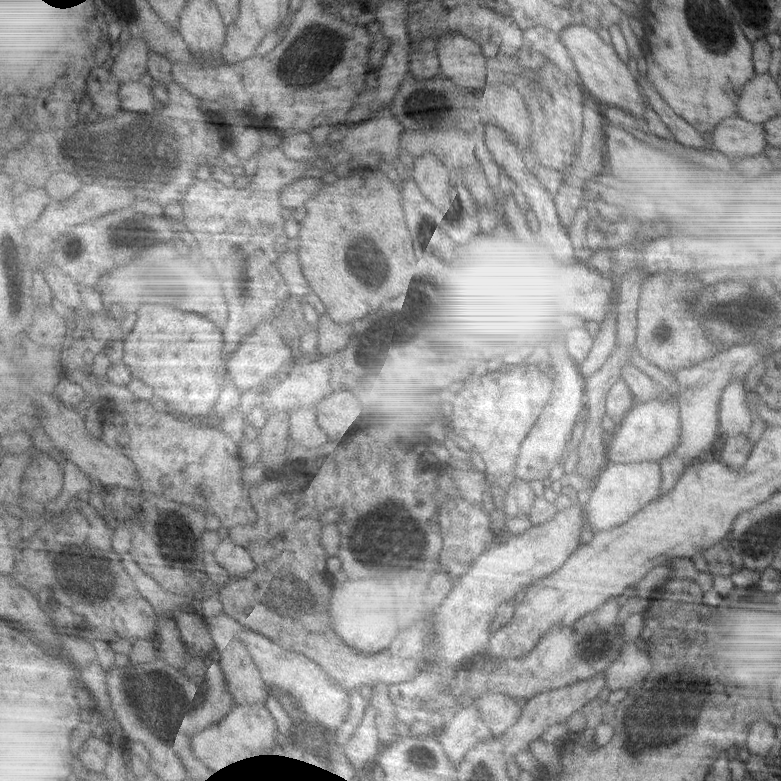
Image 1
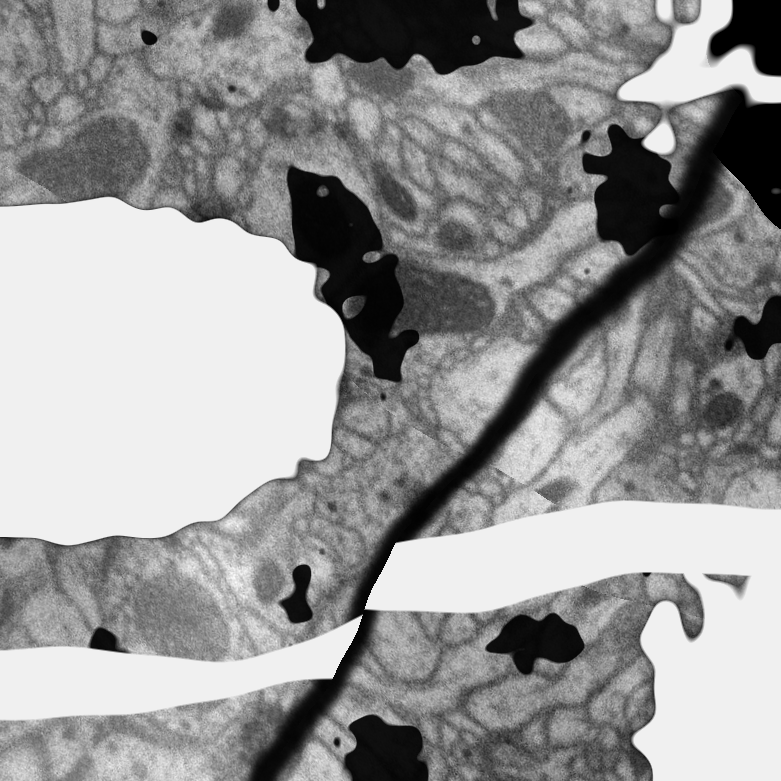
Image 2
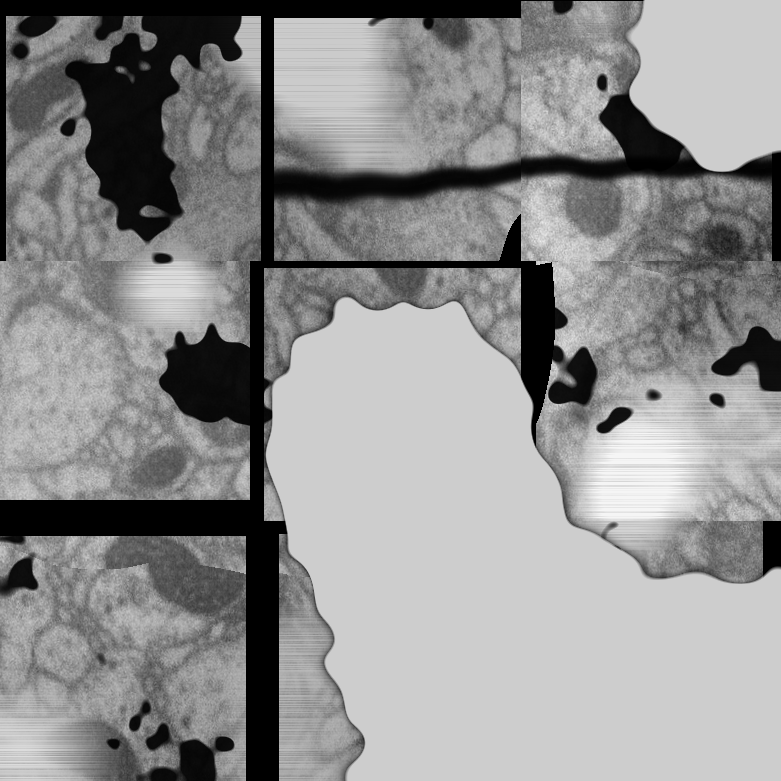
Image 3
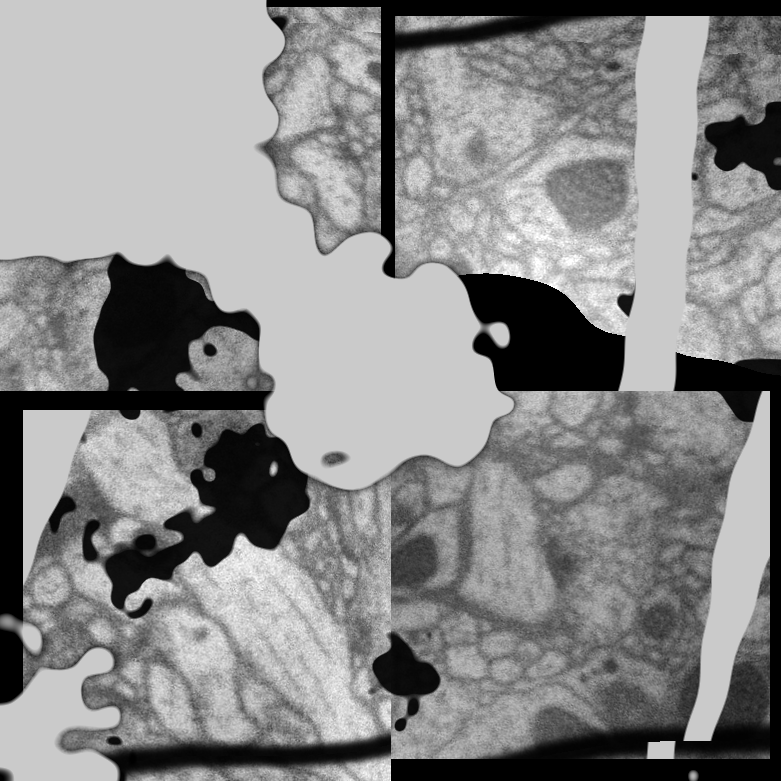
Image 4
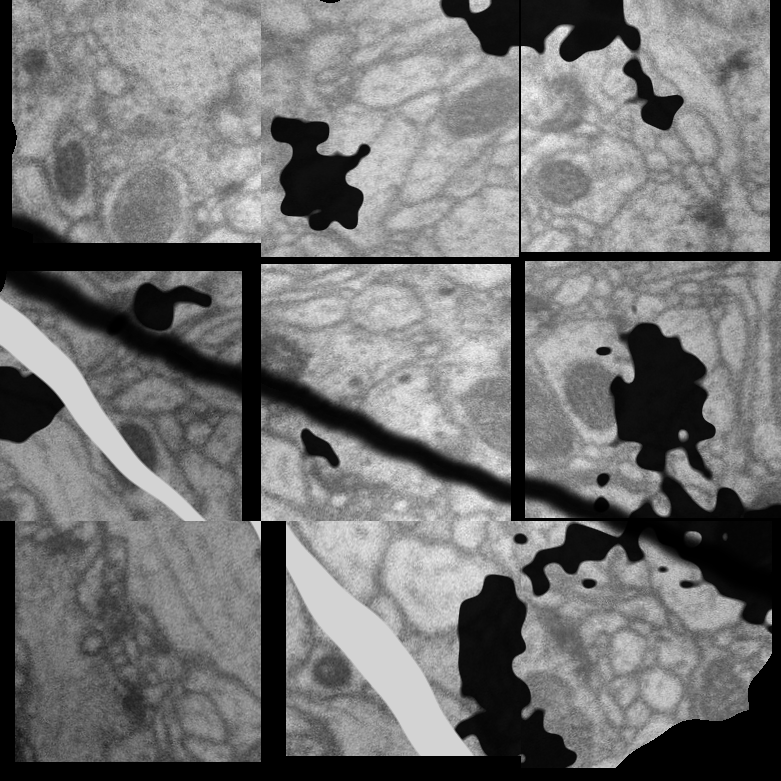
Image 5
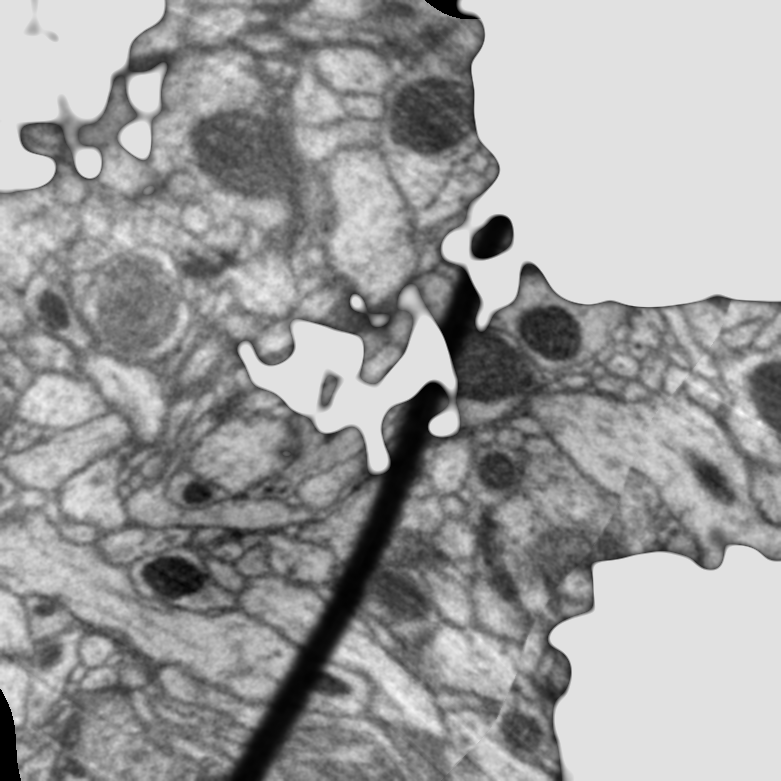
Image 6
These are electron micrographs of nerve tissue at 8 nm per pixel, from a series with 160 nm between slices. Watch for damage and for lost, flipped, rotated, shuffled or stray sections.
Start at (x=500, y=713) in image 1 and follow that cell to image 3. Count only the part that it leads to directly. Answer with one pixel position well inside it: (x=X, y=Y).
(x=35, y=214)

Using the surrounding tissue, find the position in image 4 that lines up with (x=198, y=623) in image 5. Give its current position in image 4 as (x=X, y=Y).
(x=293, y=600)

